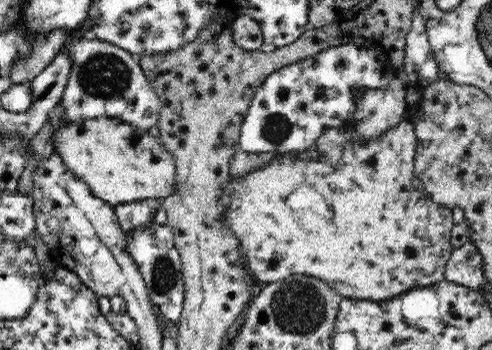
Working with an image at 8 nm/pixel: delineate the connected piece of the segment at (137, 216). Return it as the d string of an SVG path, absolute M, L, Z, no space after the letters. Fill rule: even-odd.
M155 199L139 200L128 204L118 205L114 208L117 222L122 231L127 234L137 226L149 226L153 222L159 205Z

